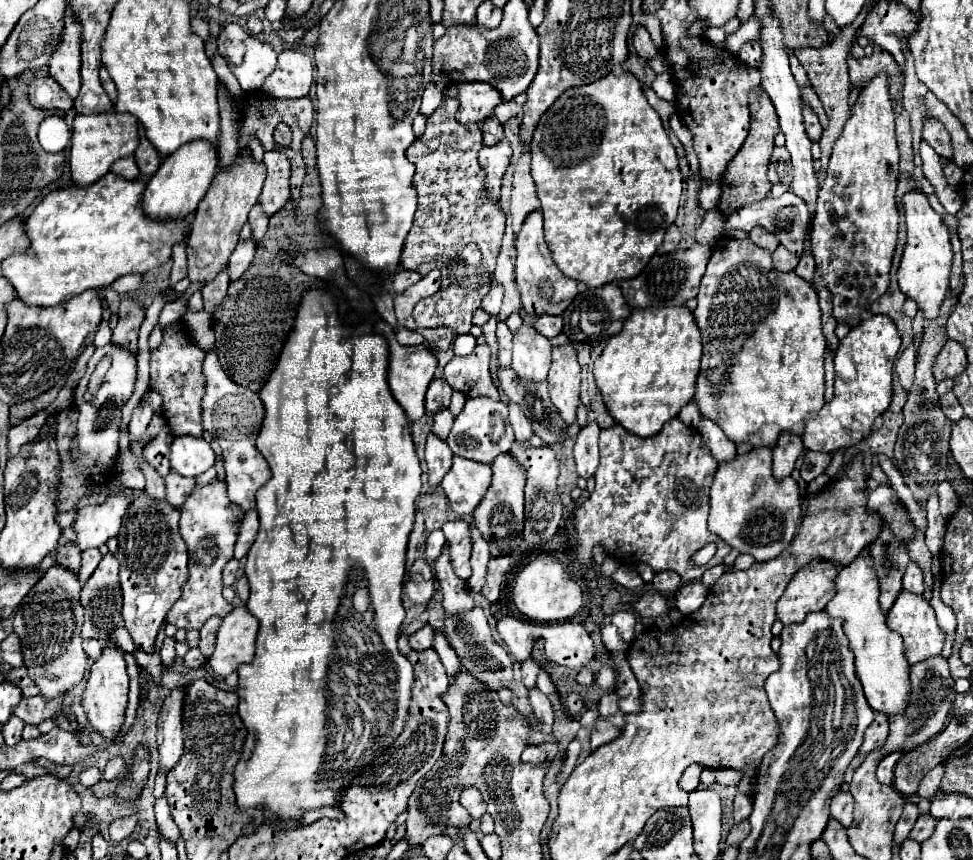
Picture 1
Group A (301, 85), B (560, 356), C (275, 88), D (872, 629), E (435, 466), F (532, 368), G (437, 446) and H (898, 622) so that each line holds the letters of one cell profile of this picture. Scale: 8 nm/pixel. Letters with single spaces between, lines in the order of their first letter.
A C
B
D
E G
F
H

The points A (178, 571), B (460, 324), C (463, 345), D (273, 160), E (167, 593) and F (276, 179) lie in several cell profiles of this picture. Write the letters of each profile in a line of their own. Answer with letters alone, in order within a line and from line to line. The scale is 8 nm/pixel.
A E
B
C
D F

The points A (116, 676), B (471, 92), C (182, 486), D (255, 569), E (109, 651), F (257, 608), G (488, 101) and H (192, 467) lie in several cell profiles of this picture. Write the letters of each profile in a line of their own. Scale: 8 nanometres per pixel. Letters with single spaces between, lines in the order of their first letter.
A E
B G
C
D F
H

